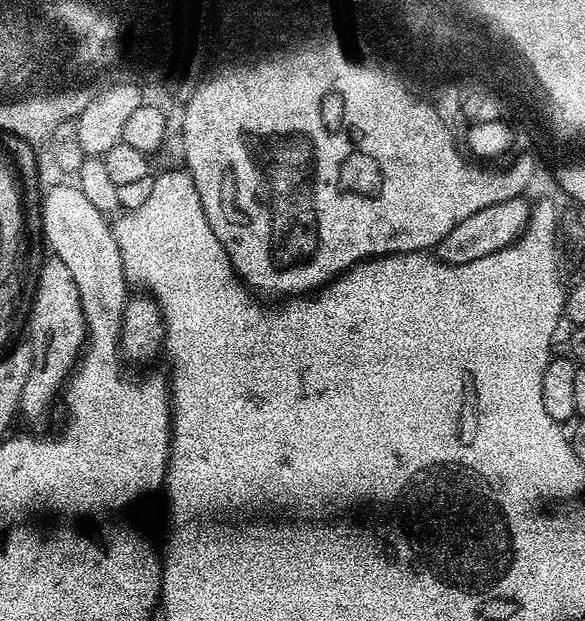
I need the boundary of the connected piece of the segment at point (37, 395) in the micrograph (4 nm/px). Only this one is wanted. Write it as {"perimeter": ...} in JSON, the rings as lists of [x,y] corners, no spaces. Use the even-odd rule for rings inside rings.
{"perimeter":[[[52,255],[48,259],[41,267],[36,281],[31,316],[28,319],[26,339],[32,345],[32,364],[30,377],[26,377],[26,385],[22,388],[19,409],[19,414],[28,419],[42,418],[51,409],[52,402],[61,398],[88,342],[88,326],[74,277],[61,258]]]}

